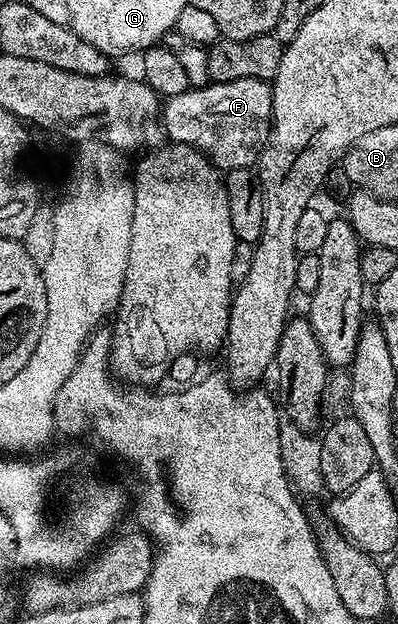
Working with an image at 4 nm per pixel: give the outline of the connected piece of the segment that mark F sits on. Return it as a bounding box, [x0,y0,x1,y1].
[161,78,271,172]

